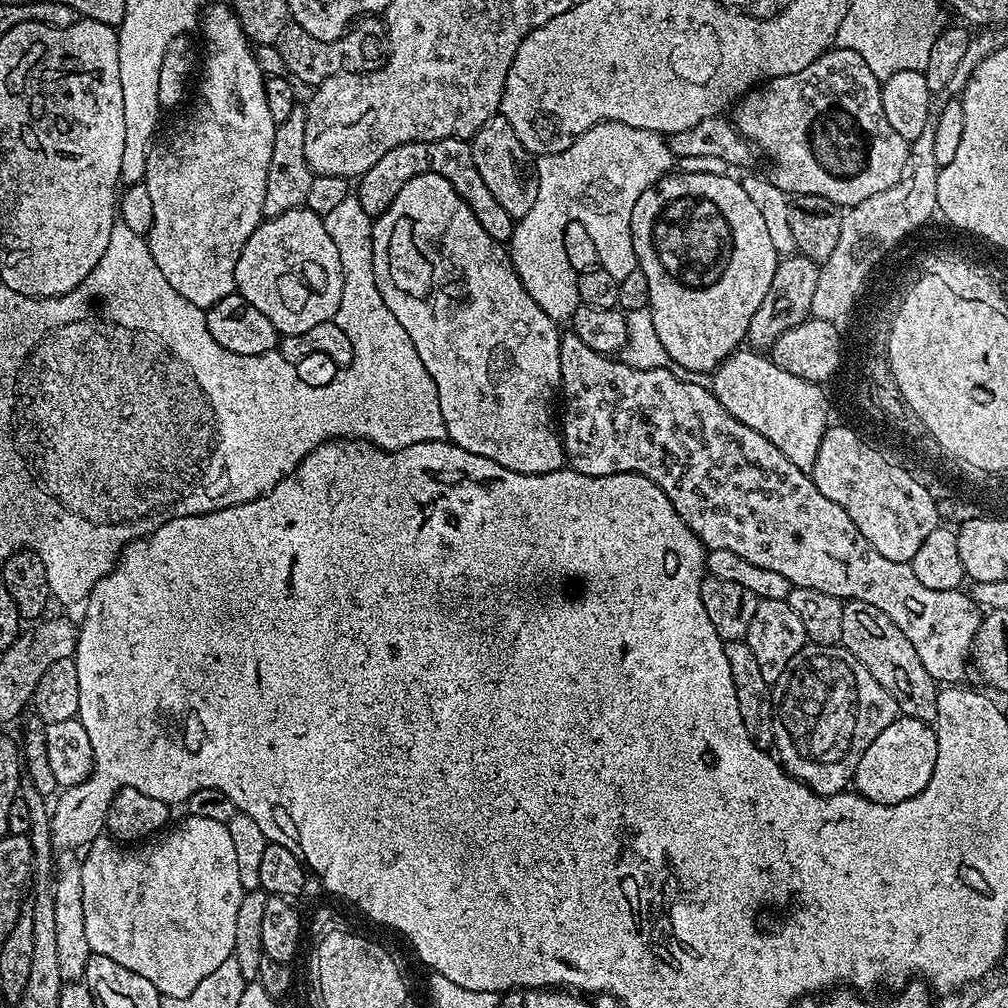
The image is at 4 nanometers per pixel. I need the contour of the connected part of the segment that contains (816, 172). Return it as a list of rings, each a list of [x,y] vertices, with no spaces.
[[[836,46],[822,53],[814,62],[810,62],[810,66],[806,66],[806,70],[798,70],[798,74],[782,74],[773,80],[765,80],[763,84],[756,85],[752,91],[744,93],[734,108],[734,113],[736,112],[734,125],[746,137],[749,144],[755,146],[759,151],[761,148],[768,155],[768,160],[772,163],[770,179],[774,186],[778,186],[778,190],[788,193],[789,197],[826,198],[830,202],[834,202],[837,208],[847,210],[858,202],[866,202],[866,198],[874,198],[874,194],[882,194],[882,190],[890,190],[890,186],[894,186],[894,182],[898,182],[898,178],[902,174],[902,166],[906,166],[909,141],[904,140],[902,134],[898,134],[898,130],[894,130],[894,126],[890,126],[890,122],[886,122],[886,114],[882,110],[882,98],[880,97],[881,83],[882,81],[870,70],[870,66],[866,66],[864,59],[858,54],[854,54],[854,50]]]

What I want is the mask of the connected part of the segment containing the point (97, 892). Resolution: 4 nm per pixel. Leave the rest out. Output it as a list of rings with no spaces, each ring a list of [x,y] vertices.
[[[190,815],[183,819],[173,832],[165,831],[149,848],[125,846],[102,834],[88,845],[80,866],[90,950],[114,958],[118,966],[126,966],[134,974],[142,974],[142,978],[154,982],[161,997],[170,998],[186,998],[202,978],[210,978],[222,962],[233,959],[238,902],[245,893],[242,882],[238,882],[238,862],[228,825]]]

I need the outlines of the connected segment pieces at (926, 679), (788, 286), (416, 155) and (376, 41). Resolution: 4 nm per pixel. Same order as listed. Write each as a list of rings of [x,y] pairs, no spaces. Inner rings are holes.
[[[857,600],[844,601],[842,610],[842,638],[840,644],[866,670],[870,670],[870,678],[894,698],[897,713],[901,716],[918,718],[930,725],[937,723],[938,694],[940,688],[930,674],[926,674],[926,666],[922,666],[922,658],[918,658],[918,650],[910,646],[910,638],[878,610],[878,606],[870,606],[870,602],[858,602]]]
[[[799,254],[783,257],[774,270],[774,282],[770,282],[770,290],[766,290],[766,298],[762,298],[762,306],[754,310],[754,318],[750,318],[750,326],[746,344],[752,350],[768,350],[786,330],[798,326],[809,319],[814,302],[814,286],[818,286],[820,264],[817,261]]]
[[[442,138],[406,142],[402,146],[394,146],[394,150],[382,154],[382,158],[378,158],[378,162],[374,162],[374,166],[370,166],[370,170],[366,170],[364,175],[359,177],[357,184],[360,185],[357,188],[355,185],[354,195],[358,198],[362,210],[366,210],[368,216],[375,218],[388,209],[394,198],[398,198],[398,190],[402,190],[402,186],[406,186],[410,178],[420,176],[424,172],[433,172],[446,178],[446,182],[450,182],[450,186],[458,190],[462,202],[466,202],[466,206],[474,210],[474,218],[482,222],[482,230],[486,230],[490,238],[503,245],[511,241],[514,222],[510,214],[506,214],[506,209],[494,199],[494,194],[490,194],[486,182],[482,182],[482,174],[478,174],[478,166],[474,166],[471,143],[467,140]]]
[[[368,14],[357,19],[339,38],[322,42],[306,34],[297,24],[289,23],[280,35],[279,52],[285,62],[286,73],[293,81],[315,86],[326,78],[347,72],[373,72],[386,52],[386,29],[383,19]]]

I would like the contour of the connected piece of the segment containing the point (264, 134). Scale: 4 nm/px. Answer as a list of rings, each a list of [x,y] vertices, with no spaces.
[[[212,2],[202,13],[202,28],[203,24],[204,36],[208,39],[204,44],[204,52],[208,55],[208,65],[204,68],[204,81],[200,84],[200,109],[193,114],[192,124],[180,124],[169,136],[161,135],[153,143],[152,149],[148,151],[146,174],[142,182],[150,194],[150,202],[154,205],[154,222],[150,226],[146,239],[150,246],[150,254],[154,254],[154,262],[158,262],[158,270],[162,270],[166,282],[170,282],[170,286],[174,286],[174,290],[178,290],[178,294],[182,294],[182,298],[186,298],[186,302],[194,302],[194,306],[207,310],[214,306],[214,302],[222,302],[222,298],[236,292],[236,267],[238,258],[242,254],[242,246],[246,246],[250,234],[254,234],[260,221],[265,219],[266,170],[270,170],[270,153],[274,150],[274,134],[277,124],[274,122],[274,118],[270,118],[270,106],[266,106],[265,74],[258,66],[253,45],[250,43],[248,35],[242,30],[236,13],[227,3]]]

